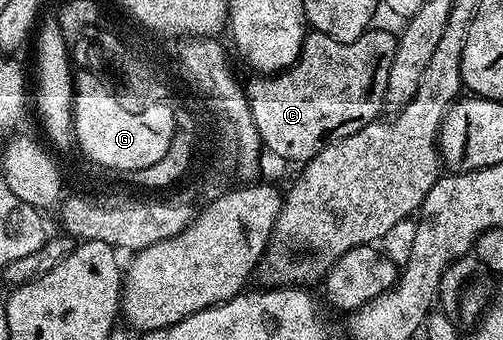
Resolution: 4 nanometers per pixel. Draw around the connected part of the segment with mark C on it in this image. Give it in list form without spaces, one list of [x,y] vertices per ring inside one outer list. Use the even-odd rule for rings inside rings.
[[[372,27],[367,32],[361,34],[357,39],[352,41],[338,41],[324,33],[314,31],[308,32],[307,37],[303,41],[303,49],[297,58],[288,69],[282,69],[280,73],[270,75],[255,75],[252,76],[251,82],[246,82],[247,100],[251,102],[251,111],[255,114],[255,123],[259,126],[259,132],[262,140],[265,142],[265,149],[271,153],[276,153],[283,161],[299,161],[298,163],[306,163],[314,159],[333,141],[340,141],[349,135],[357,135],[357,131],[361,131],[361,127],[369,127],[369,123],[380,120],[382,109],[385,109],[385,98],[387,95],[387,84],[389,83],[389,71],[393,63],[393,55],[397,51],[398,36],[393,32],[390,33],[387,29],[378,29]]]

